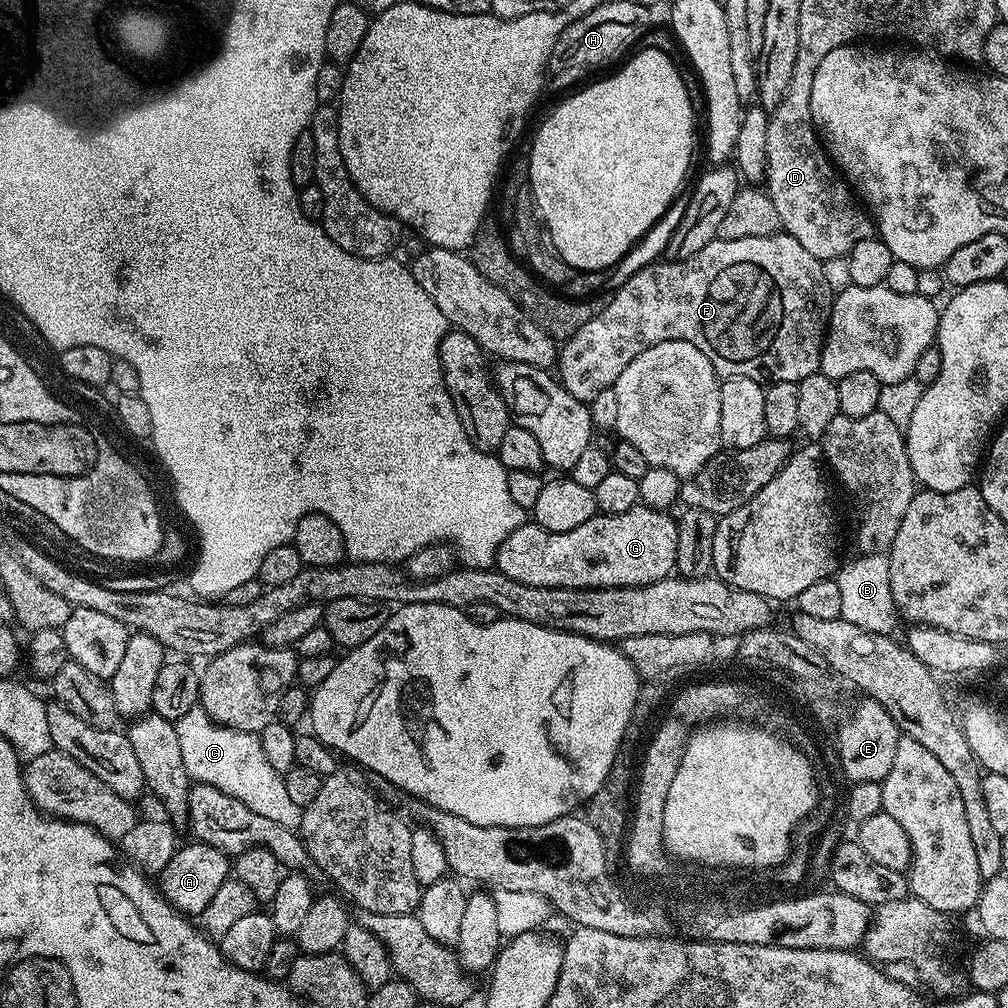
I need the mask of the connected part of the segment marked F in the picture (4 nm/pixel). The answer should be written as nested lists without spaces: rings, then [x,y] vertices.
[[[779,230],[766,237],[740,237],[731,238],[729,241],[715,239],[706,246],[702,246],[702,250],[698,250],[698,254],[690,254],[690,258],[685,260],[664,258],[661,261],[661,264],[648,264],[645,268],[638,269],[616,293],[611,293],[608,296],[608,304],[599,314],[590,318],[590,322],[586,322],[586,326],[582,326],[573,336],[563,341],[562,347],[559,349],[558,369],[560,368],[560,372],[558,371],[558,379],[567,392],[574,394],[574,398],[585,402],[598,398],[598,394],[602,394],[602,390],[613,387],[619,375],[626,369],[626,366],[629,366],[630,362],[634,361],[634,358],[637,358],[638,354],[642,354],[644,350],[648,350],[652,346],[657,346],[658,343],[671,340],[690,342],[691,345],[702,350],[721,378],[745,376],[761,382],[781,380],[782,382],[799,384],[802,378],[810,378],[810,374],[820,371],[820,349],[824,347],[834,293],[826,282],[823,263],[818,258],[814,258],[814,254],[810,254],[810,250],[805,250],[798,243],[798,238]]]

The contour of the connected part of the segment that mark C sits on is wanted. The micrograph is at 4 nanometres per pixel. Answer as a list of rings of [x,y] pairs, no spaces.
[[[199,706],[182,714],[182,718],[175,721],[175,726],[182,749],[182,762],[193,781],[218,786],[218,790],[238,798],[238,802],[246,802],[254,814],[270,818],[270,822],[278,822],[291,829],[299,825],[302,809],[298,802],[291,800],[283,775],[276,772],[270,762],[266,762],[257,733],[223,728],[221,724],[214,723],[206,710]]]

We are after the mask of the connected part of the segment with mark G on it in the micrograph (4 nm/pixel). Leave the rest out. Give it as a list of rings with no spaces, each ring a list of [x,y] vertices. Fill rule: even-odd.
[[[635,504],[622,514],[591,516],[574,530],[551,532],[541,524],[526,522],[502,542],[496,551],[496,571],[522,582],[526,586],[550,586],[551,588],[637,588],[653,584],[673,575],[678,554],[678,523],[668,517],[667,511],[649,508],[647,504]]]

